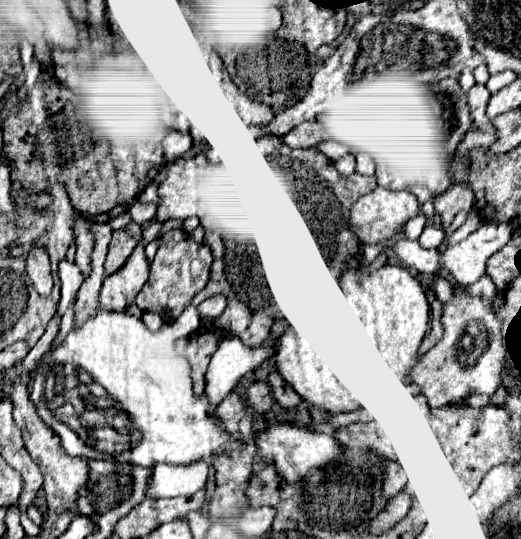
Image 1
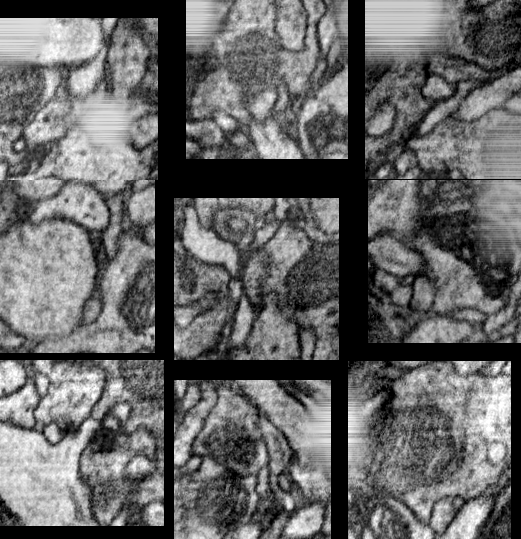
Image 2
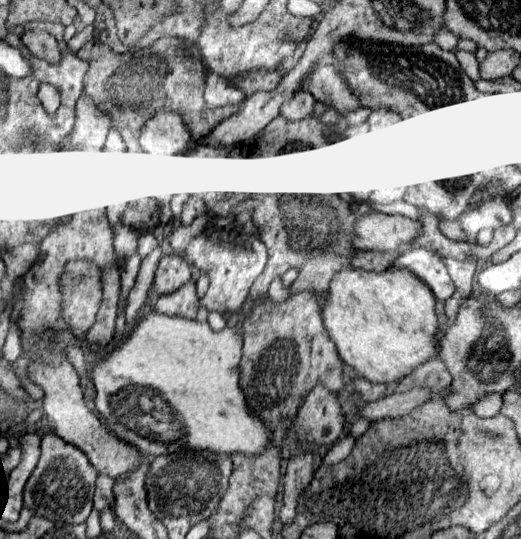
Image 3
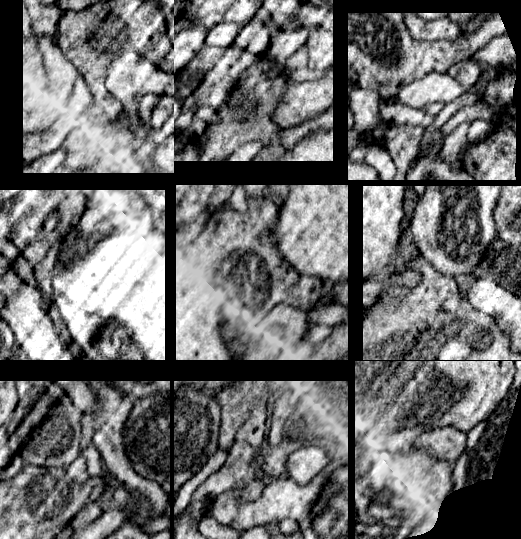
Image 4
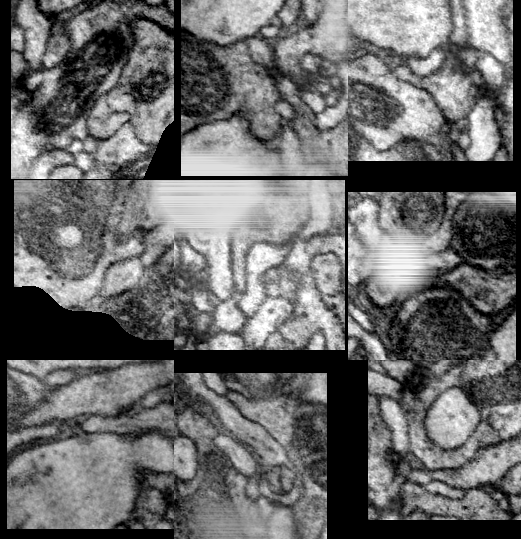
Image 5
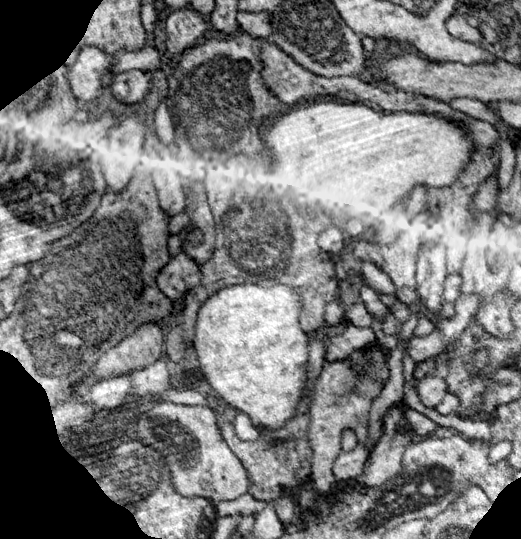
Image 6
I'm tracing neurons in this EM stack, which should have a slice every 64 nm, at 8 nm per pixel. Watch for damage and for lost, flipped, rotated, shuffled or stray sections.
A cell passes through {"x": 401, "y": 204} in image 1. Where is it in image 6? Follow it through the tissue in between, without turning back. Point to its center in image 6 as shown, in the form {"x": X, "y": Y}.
{"x": 340, "y": 399}

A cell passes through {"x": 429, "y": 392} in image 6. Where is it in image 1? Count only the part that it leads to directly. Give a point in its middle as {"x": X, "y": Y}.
{"x": 309, "y": 135}

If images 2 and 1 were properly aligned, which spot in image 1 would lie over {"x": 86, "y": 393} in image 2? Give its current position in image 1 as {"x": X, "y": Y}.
{"x": 189, "y": 278}

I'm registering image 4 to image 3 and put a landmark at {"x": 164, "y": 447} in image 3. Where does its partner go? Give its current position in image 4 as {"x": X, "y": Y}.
{"x": 146, "y": 397}

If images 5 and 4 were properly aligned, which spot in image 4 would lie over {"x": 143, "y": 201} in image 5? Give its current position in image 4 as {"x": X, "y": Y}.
{"x": 400, "y": 297}

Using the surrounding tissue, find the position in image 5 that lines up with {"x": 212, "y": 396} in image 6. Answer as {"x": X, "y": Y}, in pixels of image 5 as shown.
{"x": 377, "y": 43}

